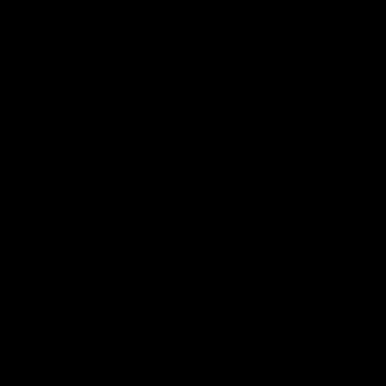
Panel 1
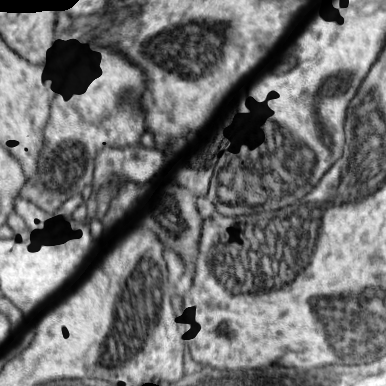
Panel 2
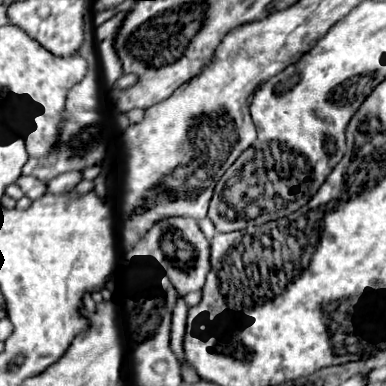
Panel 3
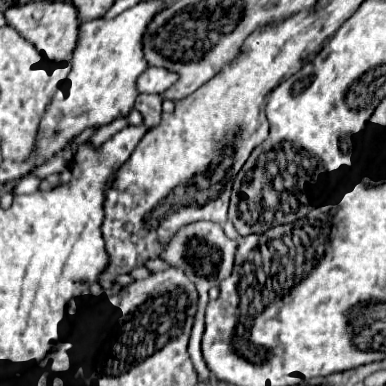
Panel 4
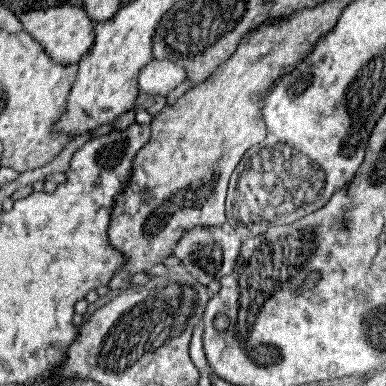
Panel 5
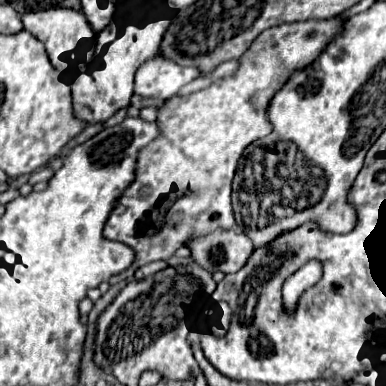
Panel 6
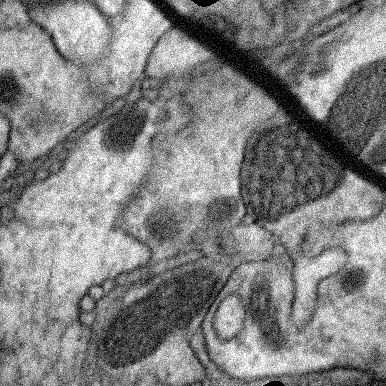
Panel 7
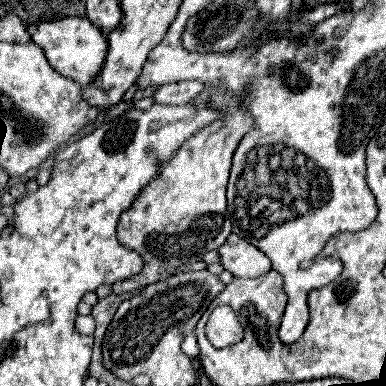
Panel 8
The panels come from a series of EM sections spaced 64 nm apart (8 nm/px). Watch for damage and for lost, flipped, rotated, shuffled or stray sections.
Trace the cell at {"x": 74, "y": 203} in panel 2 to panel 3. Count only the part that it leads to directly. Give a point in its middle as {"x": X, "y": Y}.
{"x": 64, "y": 183}

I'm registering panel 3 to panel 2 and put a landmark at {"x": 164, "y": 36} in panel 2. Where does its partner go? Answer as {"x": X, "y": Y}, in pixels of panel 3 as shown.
{"x": 137, "y": 33}

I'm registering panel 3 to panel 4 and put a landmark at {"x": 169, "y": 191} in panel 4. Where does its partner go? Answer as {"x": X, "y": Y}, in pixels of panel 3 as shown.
{"x": 139, "y": 192}

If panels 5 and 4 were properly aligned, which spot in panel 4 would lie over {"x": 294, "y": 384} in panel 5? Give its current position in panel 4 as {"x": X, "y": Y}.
{"x": 291, "y": 383}

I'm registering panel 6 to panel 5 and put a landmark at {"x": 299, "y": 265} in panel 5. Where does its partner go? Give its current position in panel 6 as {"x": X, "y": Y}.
{"x": 298, "y": 264}

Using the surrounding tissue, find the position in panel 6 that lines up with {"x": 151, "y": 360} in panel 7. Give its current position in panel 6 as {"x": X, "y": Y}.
{"x": 151, "y": 353}

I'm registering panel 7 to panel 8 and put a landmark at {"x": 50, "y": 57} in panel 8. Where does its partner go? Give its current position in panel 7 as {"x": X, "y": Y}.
{"x": 59, "y": 45}

